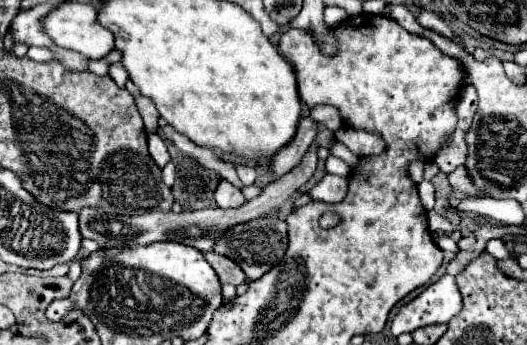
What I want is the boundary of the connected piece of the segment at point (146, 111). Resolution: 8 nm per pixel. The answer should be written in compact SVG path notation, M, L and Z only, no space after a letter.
M130 80L126 82L126 90L132 94L132 98L134 98L136 106L138 106L138 112L140 112L140 116L142 116L142 120L144 120L146 132L156 132L156 130L158 130L158 118L160 118L156 106L154 106L150 100L146 100L146 98L136 90L136 86L134 86Z

